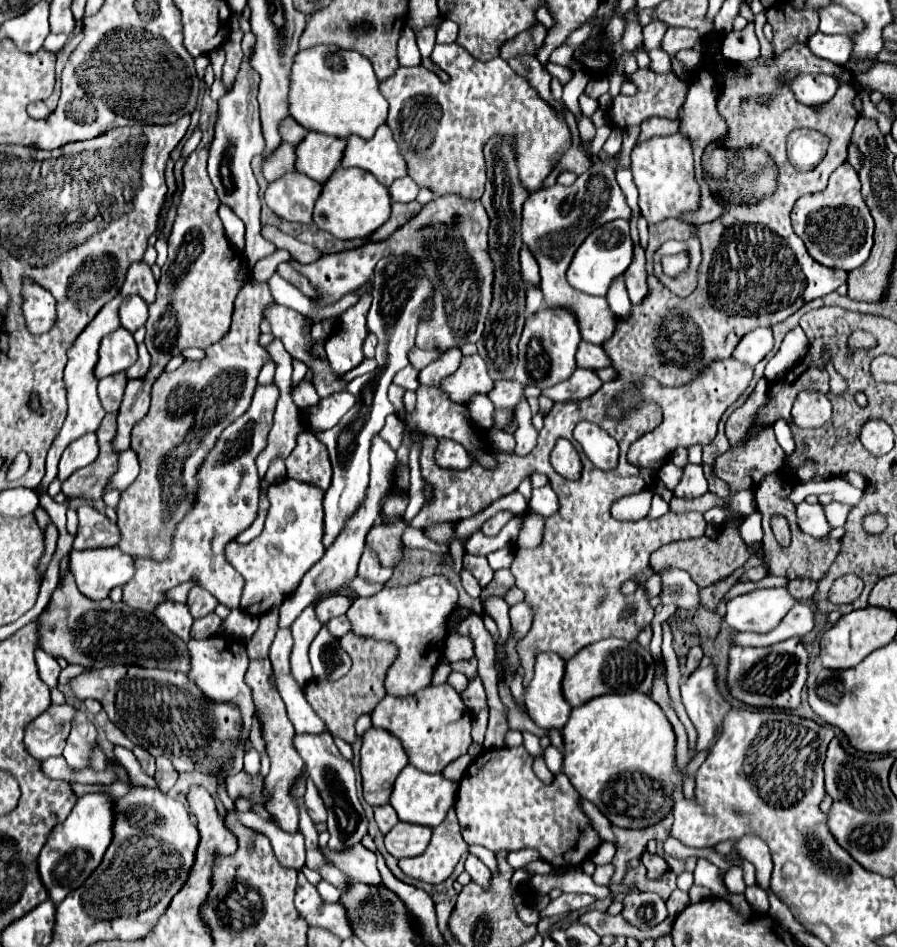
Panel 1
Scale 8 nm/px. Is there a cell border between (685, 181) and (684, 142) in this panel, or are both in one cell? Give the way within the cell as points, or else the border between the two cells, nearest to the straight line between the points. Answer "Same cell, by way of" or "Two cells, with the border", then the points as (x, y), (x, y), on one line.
Same cell, by way of (675, 160)

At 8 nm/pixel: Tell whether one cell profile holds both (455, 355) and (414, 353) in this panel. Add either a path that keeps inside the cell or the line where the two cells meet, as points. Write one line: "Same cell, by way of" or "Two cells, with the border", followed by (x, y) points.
Two cells, with the border (419, 371), (424, 369), (424, 367), (427, 367), (430, 363), (436, 361), (436, 359), (439, 359), (443, 355), (443, 352)

